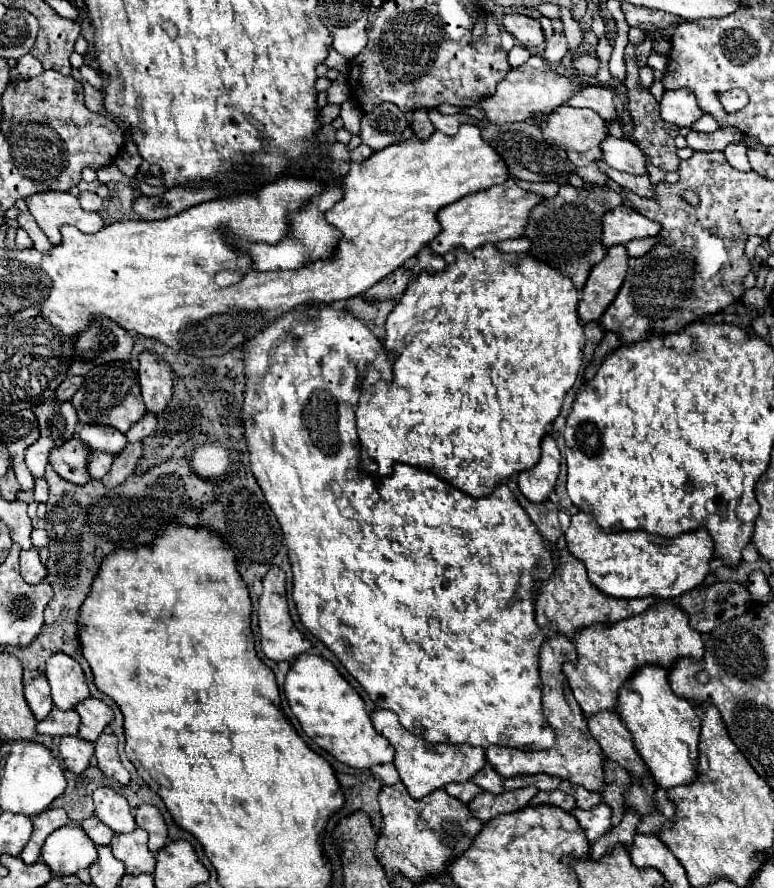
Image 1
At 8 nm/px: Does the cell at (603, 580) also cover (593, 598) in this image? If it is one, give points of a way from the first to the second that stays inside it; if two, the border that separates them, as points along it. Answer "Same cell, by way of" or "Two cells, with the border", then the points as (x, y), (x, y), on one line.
Two cells, with the border (573, 555), (574, 558), (582, 561), (582, 564), (586, 567), (590, 582), (593, 582), (600, 592), (604, 592), (604, 594), (614, 598), (639, 598)

